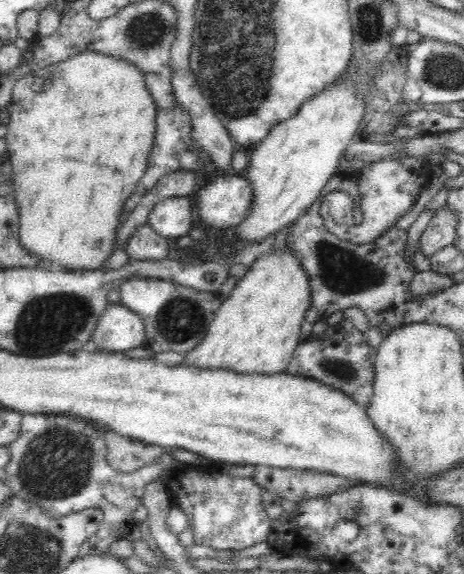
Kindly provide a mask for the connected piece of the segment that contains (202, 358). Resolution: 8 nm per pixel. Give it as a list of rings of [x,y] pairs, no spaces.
[[[287,248],[259,255],[248,272],[237,281],[231,295],[217,311],[205,337],[183,354],[181,366],[199,369],[223,369],[239,374],[274,374],[283,371],[291,361],[295,348],[300,343],[299,329],[305,312],[312,305],[309,276],[301,268],[295,254]]]

